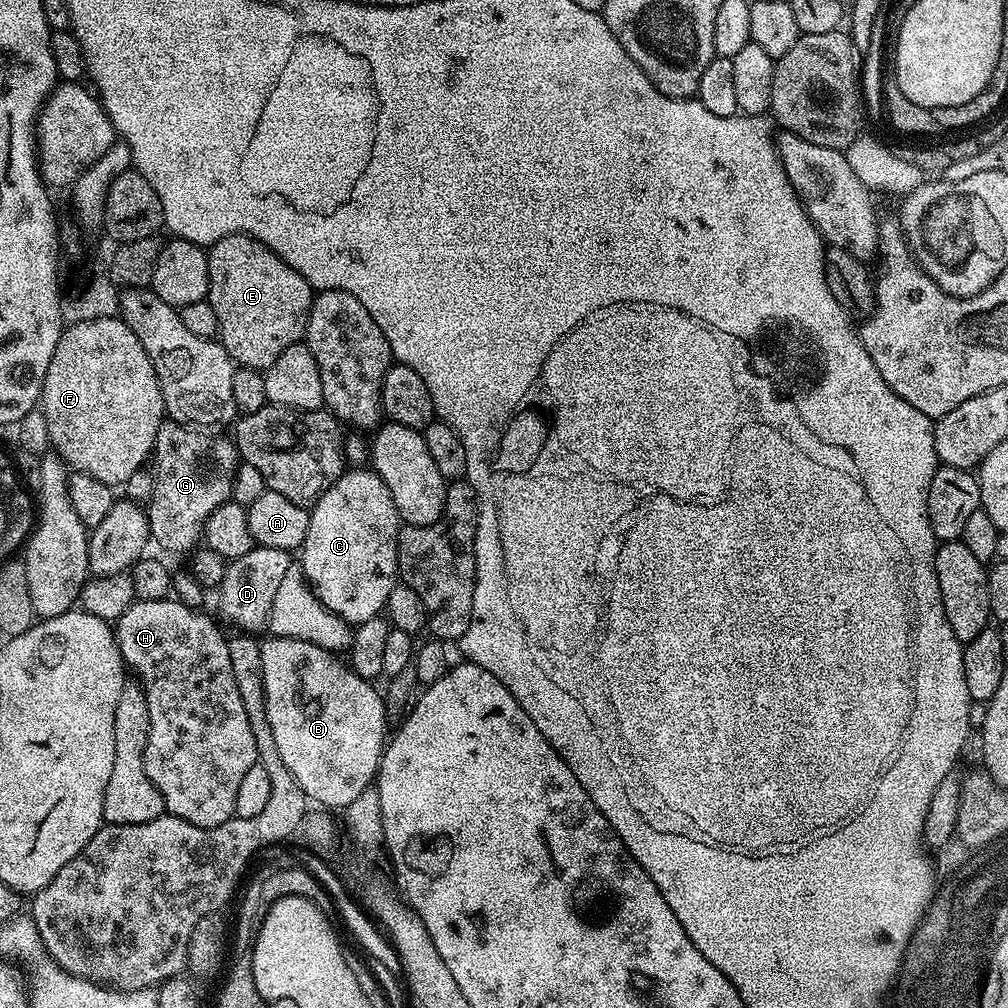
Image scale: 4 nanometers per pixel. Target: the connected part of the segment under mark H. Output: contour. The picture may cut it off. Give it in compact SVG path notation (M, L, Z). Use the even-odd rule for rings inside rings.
M175 598L167 600L136 600L115 621L114 631L116 645L120 651L120 657L124 659L129 669L136 671L135 679L146 694L146 706L150 710L150 734L146 742L146 774L150 774L150 782L162 794L165 809L171 815L182 818L194 826L213 828L222 826L222 822L233 819L236 815L234 802L238 795L238 786L250 770L250 766L257 764L256 747L254 746L254 734L250 730L250 721L246 718L246 710L242 706L242 697L238 695L238 685L234 682L234 669L230 667L230 650L228 649L228 636L220 633L220 628L207 616L207 611L187 608L182 601Z

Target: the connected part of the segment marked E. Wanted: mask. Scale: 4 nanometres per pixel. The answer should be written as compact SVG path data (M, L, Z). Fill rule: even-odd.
M223 236L216 244L211 245L207 249L208 254L208 304L214 306L214 314L218 314L218 326L220 327L218 339L220 345L230 354L232 363L242 368L252 368L263 370L271 366L274 358L278 358L278 354L282 354L282 350L286 350L286 346L294 346L304 340L304 331L308 325L308 315L310 314L310 306L312 305L312 297L314 289L306 282L306 278L302 278L302 274L298 274L298 270L294 270L285 260L278 258L278 254L274 254L274 250L270 250L262 242L258 242L252 236Z

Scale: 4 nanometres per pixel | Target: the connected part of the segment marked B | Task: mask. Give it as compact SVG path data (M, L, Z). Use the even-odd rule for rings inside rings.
M278 636L265 639L261 643L262 650L262 678L266 686L266 718L270 718L270 730L274 730L274 743L278 745L278 754L282 754L282 762L290 774L294 774L294 782L302 786L302 790L308 796L313 805L321 804L321 809L332 810L328 808L340 808L346 810L358 794L362 794L375 781L376 773L380 771L380 757L384 751L386 743L386 732L384 736L385 715L385 697L381 689L376 689L377 685L370 680L363 680L358 673L351 668L337 653L322 650L322 646L314 646L310 642L295 640L289 636Z

